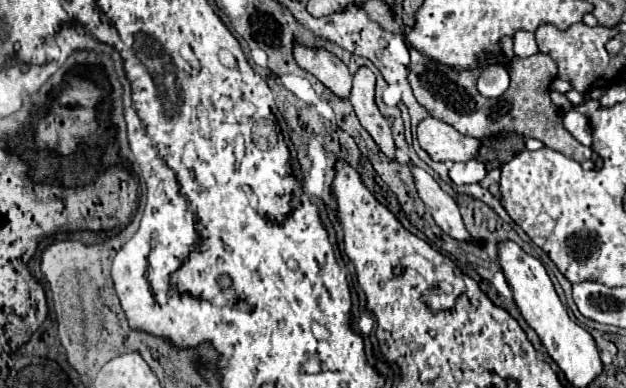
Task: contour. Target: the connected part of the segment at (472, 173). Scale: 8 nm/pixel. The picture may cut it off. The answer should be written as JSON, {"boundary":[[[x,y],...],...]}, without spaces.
{"boundary":[[[471,159],[465,163],[453,163],[449,177],[455,185],[465,185],[465,183],[481,183],[487,175],[487,169],[481,161]]]}

